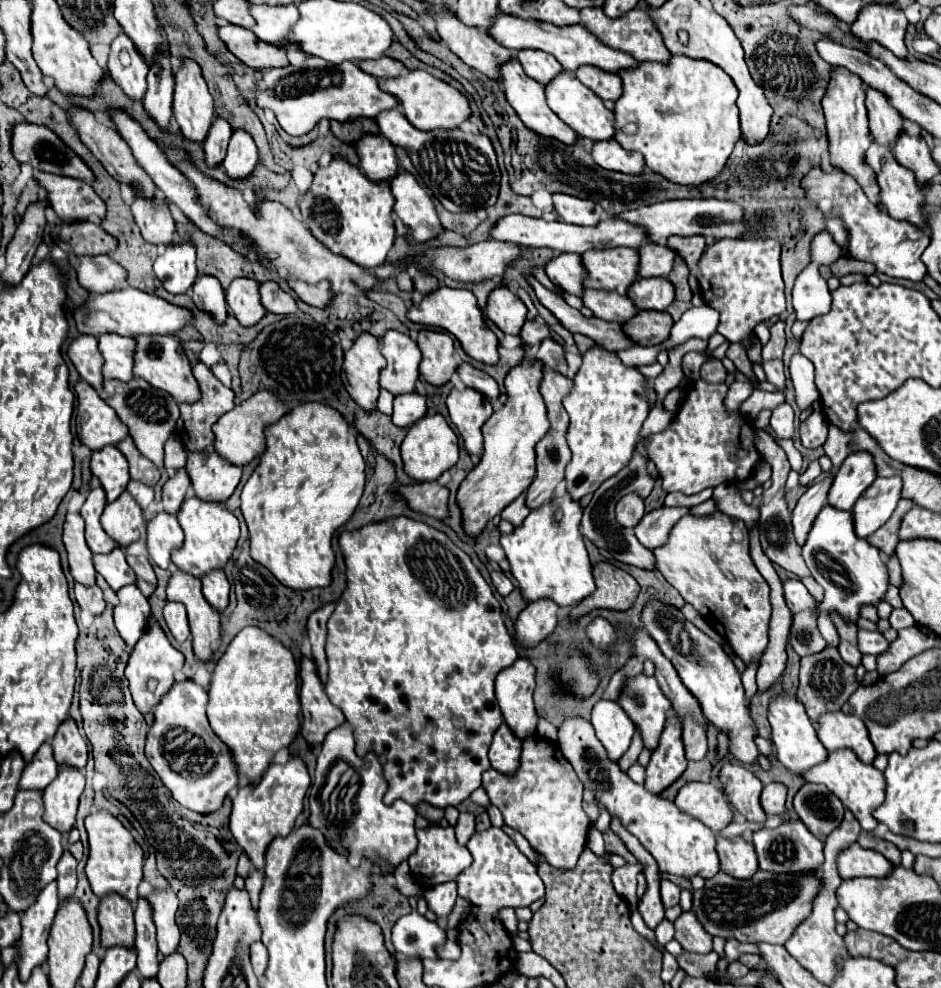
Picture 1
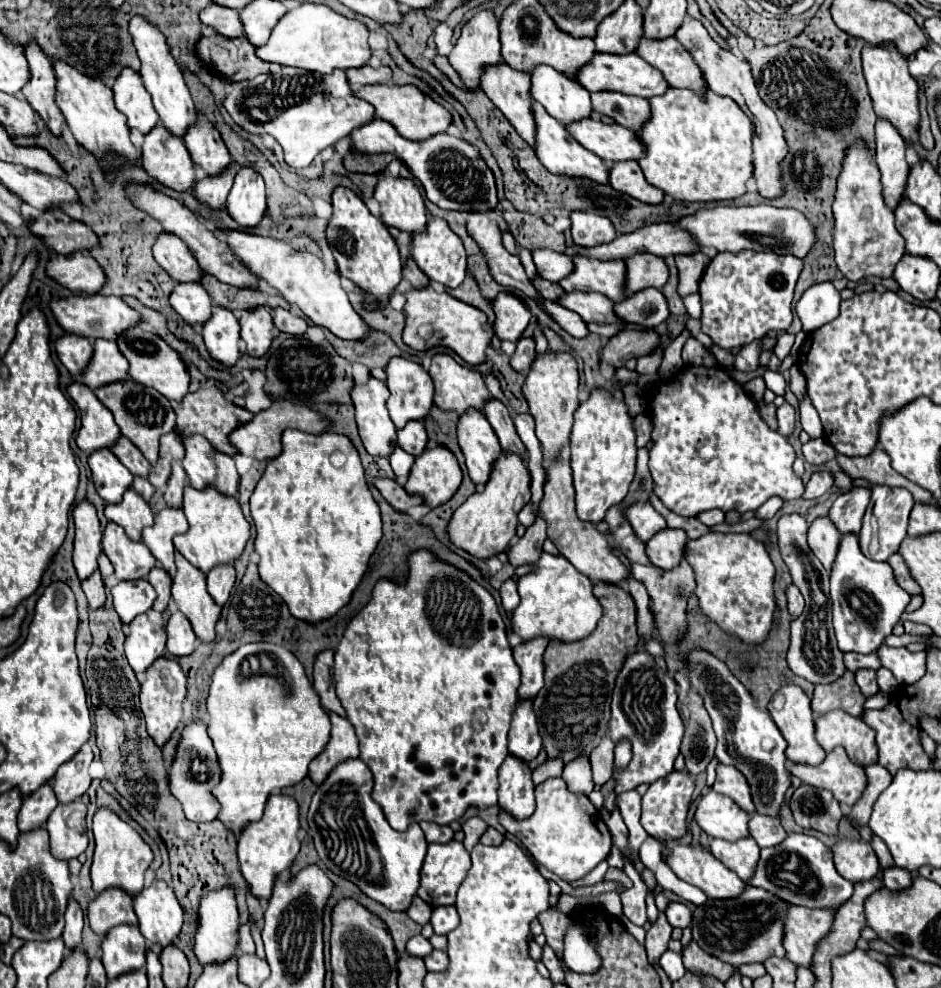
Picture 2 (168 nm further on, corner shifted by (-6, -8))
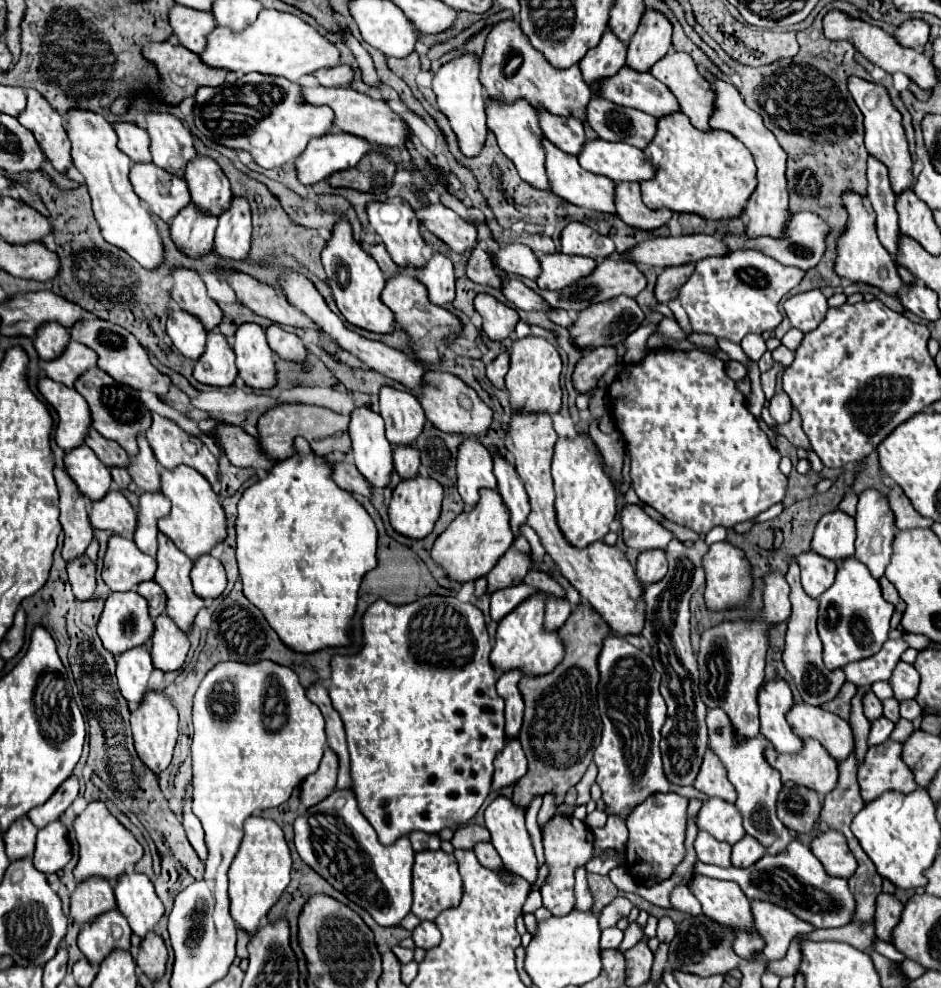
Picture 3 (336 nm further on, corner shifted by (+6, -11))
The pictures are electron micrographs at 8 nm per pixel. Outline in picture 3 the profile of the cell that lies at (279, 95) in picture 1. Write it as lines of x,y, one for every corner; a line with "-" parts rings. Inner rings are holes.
247,73
235,83
201,87
195,101
195,125
205,137
231,149
247,149
263,169
273,169
293,163
311,139
327,135
335,127
335,113
327,105
307,103
299,83

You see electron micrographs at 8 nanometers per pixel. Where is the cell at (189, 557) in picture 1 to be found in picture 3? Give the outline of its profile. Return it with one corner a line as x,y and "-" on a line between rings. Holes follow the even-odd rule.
189,467
163,471
161,491
171,501
171,513
169,517
159,521
159,531
167,535
175,543
175,547
183,551
191,561
211,553
217,543
223,543
227,539
227,517
219,503
219,495
213,491
209,481
201,473

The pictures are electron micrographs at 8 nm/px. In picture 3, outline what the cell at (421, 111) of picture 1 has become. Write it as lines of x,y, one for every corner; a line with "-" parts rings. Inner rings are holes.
303,87
303,93
305,93
305,101
311,101
313,105
329,105
335,111
337,129
345,133
365,137
385,147
397,147
407,143
409,139
407,121
401,115
397,115
385,99
373,99
367,93
359,93
355,89
329,89
329,87
315,87
315,89

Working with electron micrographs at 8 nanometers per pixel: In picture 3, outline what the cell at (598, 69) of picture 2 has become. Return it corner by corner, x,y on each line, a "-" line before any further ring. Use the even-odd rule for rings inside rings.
629,65
621,67
613,77
605,77
591,87
595,97
613,101
623,107
641,109
653,117
663,117
679,111
673,93
647,71
635,71

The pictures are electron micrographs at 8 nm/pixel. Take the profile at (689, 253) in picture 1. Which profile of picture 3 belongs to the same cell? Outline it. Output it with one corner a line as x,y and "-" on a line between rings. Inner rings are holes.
679,265
679,267
665,267
659,277
657,277
657,285
655,285
655,297
659,303
669,303
671,299
675,299
679,295
681,285
689,279
689,275
693,273
695,265

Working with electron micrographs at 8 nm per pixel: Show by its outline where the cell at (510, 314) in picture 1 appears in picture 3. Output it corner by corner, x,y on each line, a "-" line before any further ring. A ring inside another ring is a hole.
479,293
475,297
475,309
483,317
483,331
491,341
503,341
515,331
519,321
517,309
497,301
493,295

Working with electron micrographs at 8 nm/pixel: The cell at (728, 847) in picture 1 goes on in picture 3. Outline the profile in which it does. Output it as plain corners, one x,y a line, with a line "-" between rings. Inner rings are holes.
699,831
695,839
695,851
697,851
697,859
703,863
719,865
725,869
731,867
731,845
721,843
715,837
709,837
709,833
705,831

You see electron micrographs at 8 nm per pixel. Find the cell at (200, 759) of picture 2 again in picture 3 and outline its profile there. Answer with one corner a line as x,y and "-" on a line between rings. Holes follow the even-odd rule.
189,783
185,787
185,797
183,797
183,813
181,813
181,823
185,827
185,833
189,837
189,843
193,845
193,849
197,851
197,855
205,861
207,859
207,849
205,849
205,841
203,841
203,829
201,829
201,823
199,819
193,815
191,811
191,799
193,795
193,783

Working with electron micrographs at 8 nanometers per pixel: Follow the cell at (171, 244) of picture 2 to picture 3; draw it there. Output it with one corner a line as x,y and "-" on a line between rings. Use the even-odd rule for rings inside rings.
175,267
171,271
171,277
173,277
171,299
177,303
177,307
197,315
207,331
215,329
221,323
221,309
209,297
207,287
199,273
187,267

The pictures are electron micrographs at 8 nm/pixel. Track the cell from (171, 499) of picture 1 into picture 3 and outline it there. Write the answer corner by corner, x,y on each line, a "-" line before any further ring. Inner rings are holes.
137,435
137,441
139,441
139,455
131,459
127,471
141,491
157,493
161,491
161,465
155,459
155,453
147,443
145,435

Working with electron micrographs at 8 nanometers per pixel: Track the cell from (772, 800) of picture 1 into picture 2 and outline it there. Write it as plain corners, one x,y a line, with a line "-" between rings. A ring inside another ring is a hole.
761,814
751,816
749,834
755,838
759,848
777,846
781,840
787,838
787,832
781,828
779,818
769,818
769,816
761,816

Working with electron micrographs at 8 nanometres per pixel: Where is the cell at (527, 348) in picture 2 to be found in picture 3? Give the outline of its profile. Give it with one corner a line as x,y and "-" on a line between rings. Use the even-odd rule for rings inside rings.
503,351
499,353
499,357
495,361
489,363
487,367
487,377
491,379
491,383
499,389
503,389
503,381
505,381
505,375
509,371
509,353

